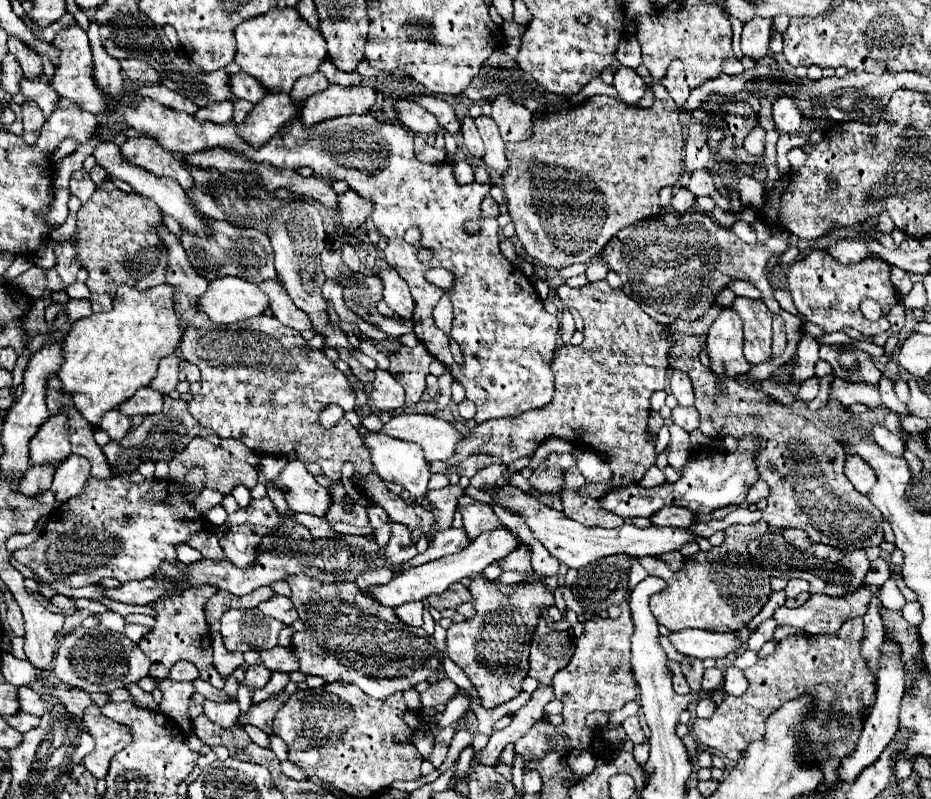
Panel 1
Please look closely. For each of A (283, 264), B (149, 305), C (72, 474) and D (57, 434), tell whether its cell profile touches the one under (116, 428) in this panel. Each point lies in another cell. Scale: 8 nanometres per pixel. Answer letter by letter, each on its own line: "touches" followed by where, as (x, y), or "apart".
A: apart
B: touches (104, 414)
C: apart
D: apart

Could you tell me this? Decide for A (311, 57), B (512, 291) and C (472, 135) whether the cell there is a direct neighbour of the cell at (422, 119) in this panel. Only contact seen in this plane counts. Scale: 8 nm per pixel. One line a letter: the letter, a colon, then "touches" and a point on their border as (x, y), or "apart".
A: apart
B: touches (406, 127)
C: apart

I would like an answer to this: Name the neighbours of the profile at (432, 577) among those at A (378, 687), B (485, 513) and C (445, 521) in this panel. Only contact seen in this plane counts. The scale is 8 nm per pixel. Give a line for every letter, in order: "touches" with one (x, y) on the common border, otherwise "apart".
A: touches (376, 600)
B: touches (487, 531)
C: apart

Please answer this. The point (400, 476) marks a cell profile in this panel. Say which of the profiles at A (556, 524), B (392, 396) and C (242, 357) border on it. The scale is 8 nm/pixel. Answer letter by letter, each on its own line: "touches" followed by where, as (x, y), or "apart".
A: apart
B: apart
C: touches (369, 454)

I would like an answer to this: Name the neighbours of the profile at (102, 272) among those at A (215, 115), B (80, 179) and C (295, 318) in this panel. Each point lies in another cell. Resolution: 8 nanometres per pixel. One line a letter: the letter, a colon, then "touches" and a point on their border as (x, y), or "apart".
A: apart
B: touches (90, 196)
C: apart

